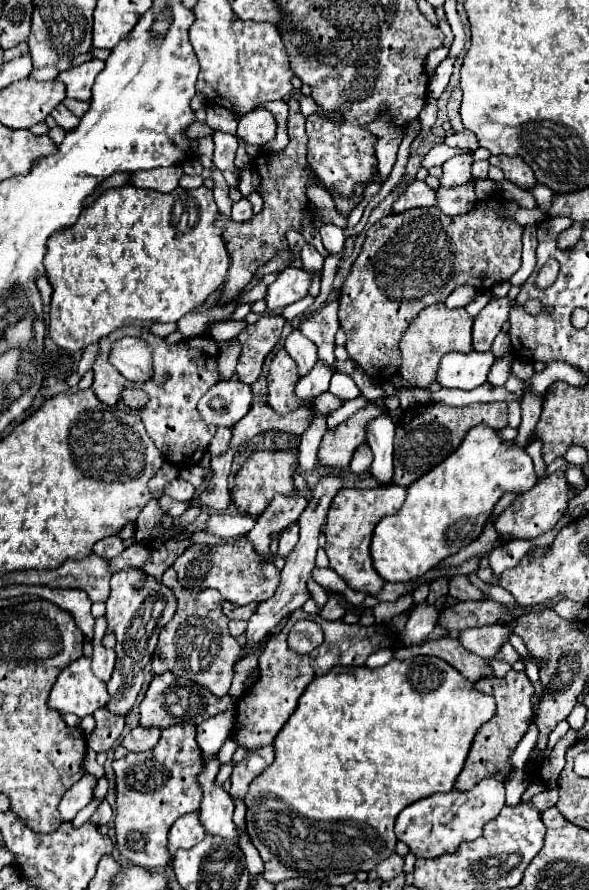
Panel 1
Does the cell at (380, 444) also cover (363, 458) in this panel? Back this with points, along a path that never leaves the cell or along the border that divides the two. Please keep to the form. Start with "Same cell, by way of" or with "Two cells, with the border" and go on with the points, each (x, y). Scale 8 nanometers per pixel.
Two cells, with the border (366, 442), (369, 444), (369, 447), (371, 448), (371, 451), (374, 455), (374, 461), (373, 463), (371, 463), (371, 468), (369, 469), (369, 472)

